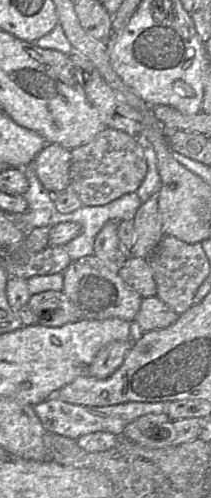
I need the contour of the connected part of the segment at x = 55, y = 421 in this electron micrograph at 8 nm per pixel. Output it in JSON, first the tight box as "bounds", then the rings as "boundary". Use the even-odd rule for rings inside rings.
{"bounds":[33,396,170,440],"boundary":[[[52,396],[33,406],[43,427],[50,433],[77,440],[79,437],[94,432],[108,432],[121,436],[130,422],[146,414],[168,414],[170,402],[126,402],[110,406],[86,406],[68,403]]]}

